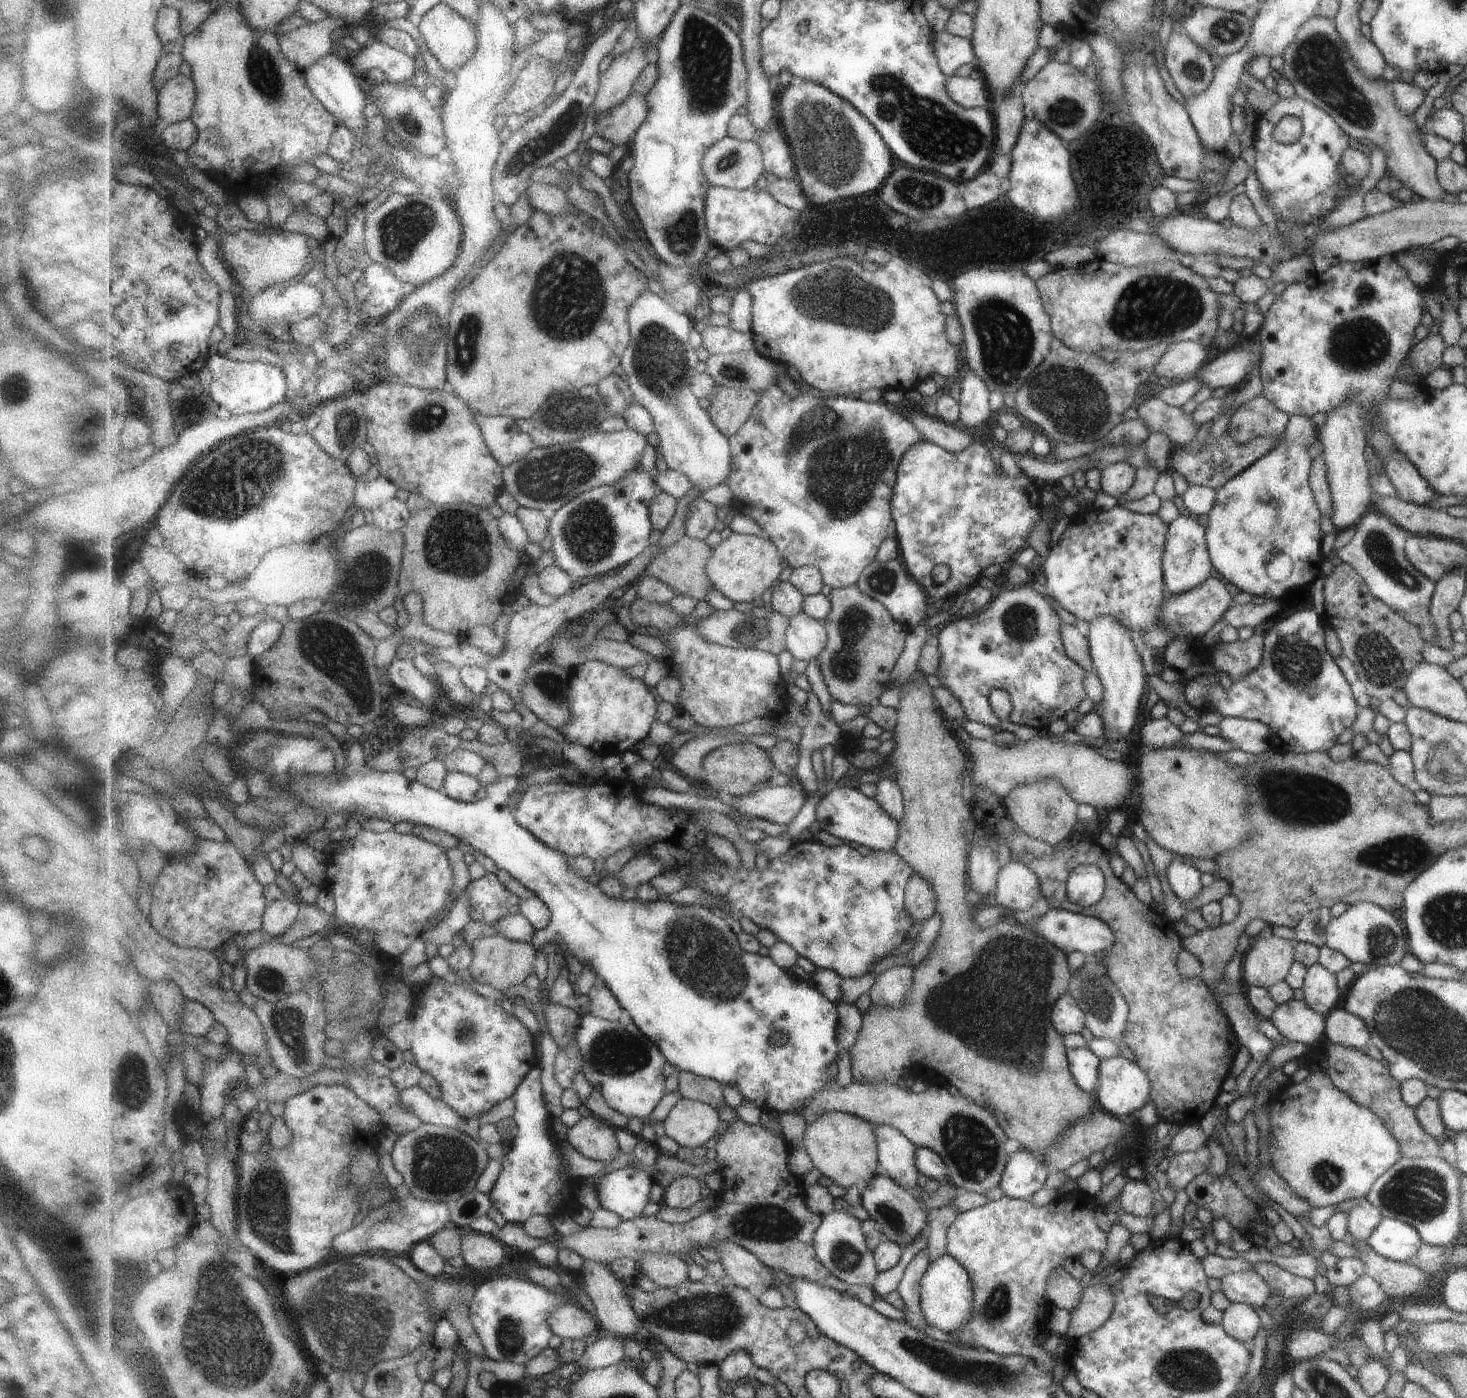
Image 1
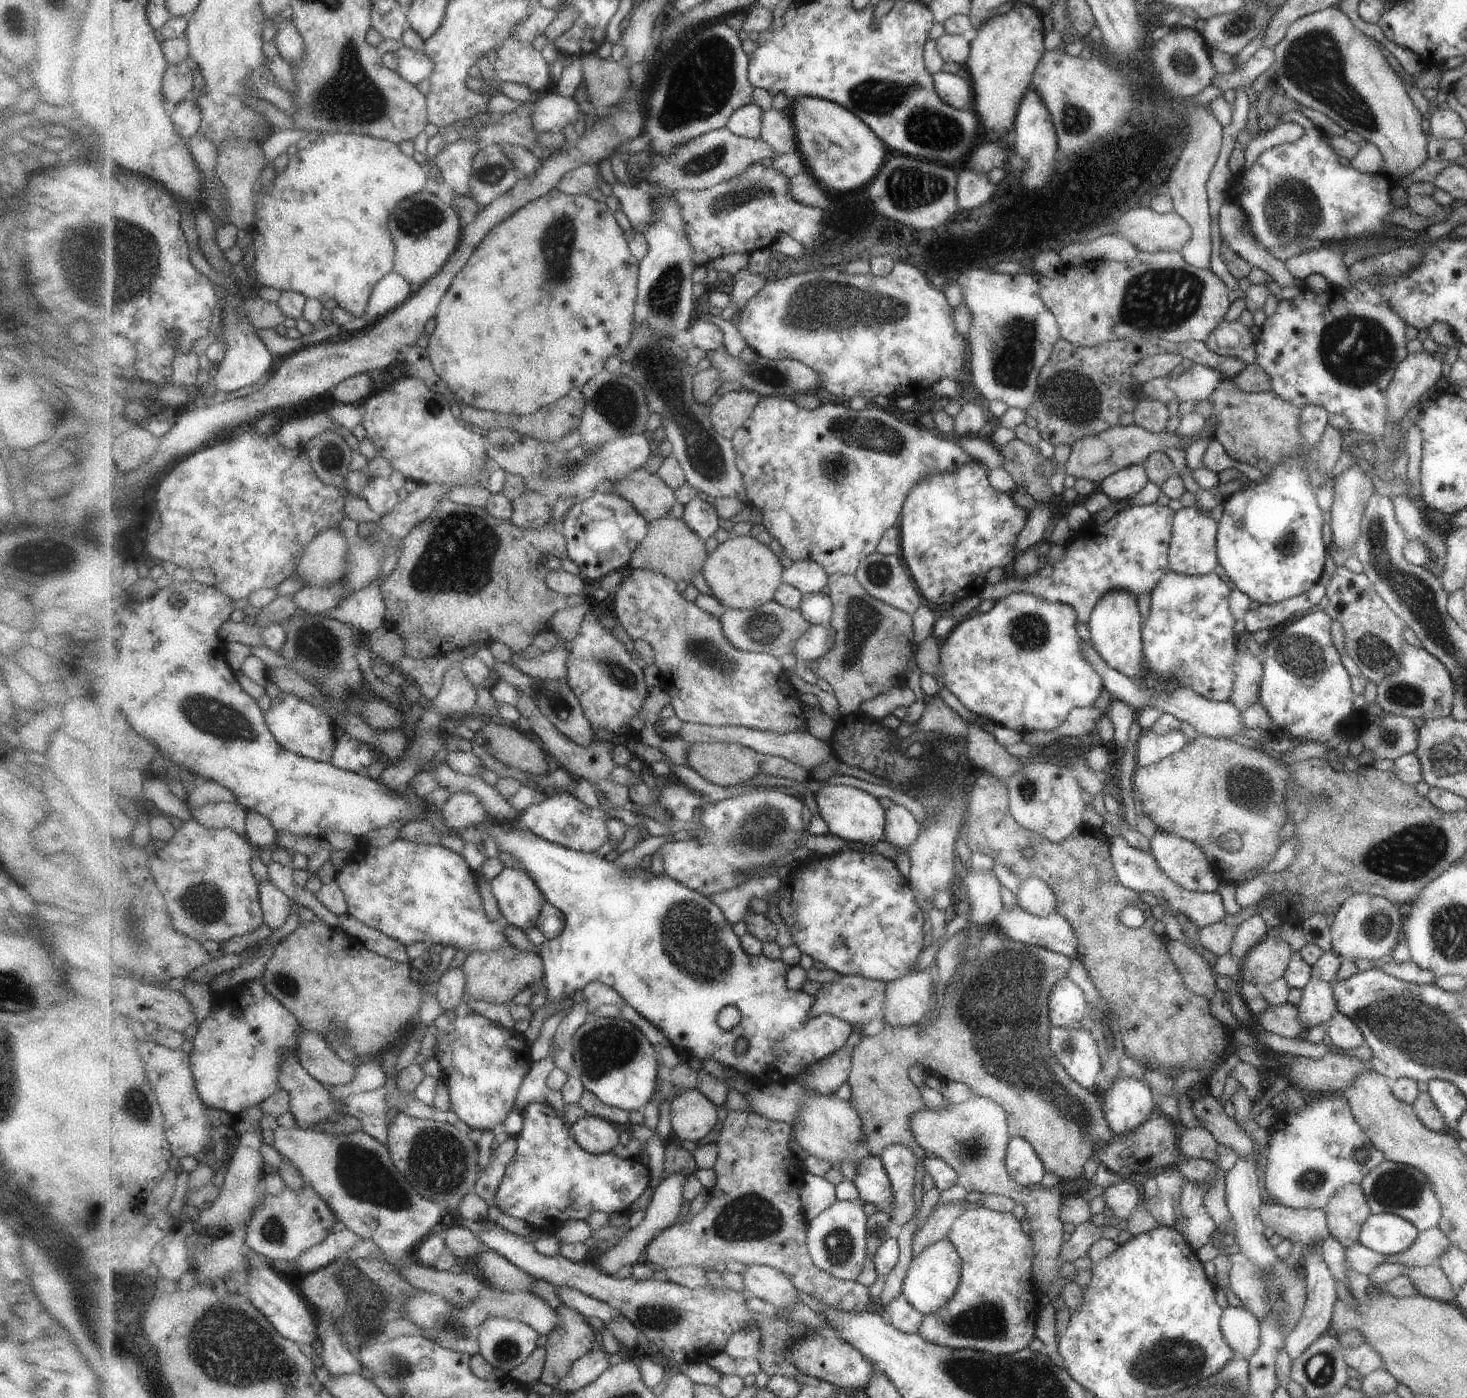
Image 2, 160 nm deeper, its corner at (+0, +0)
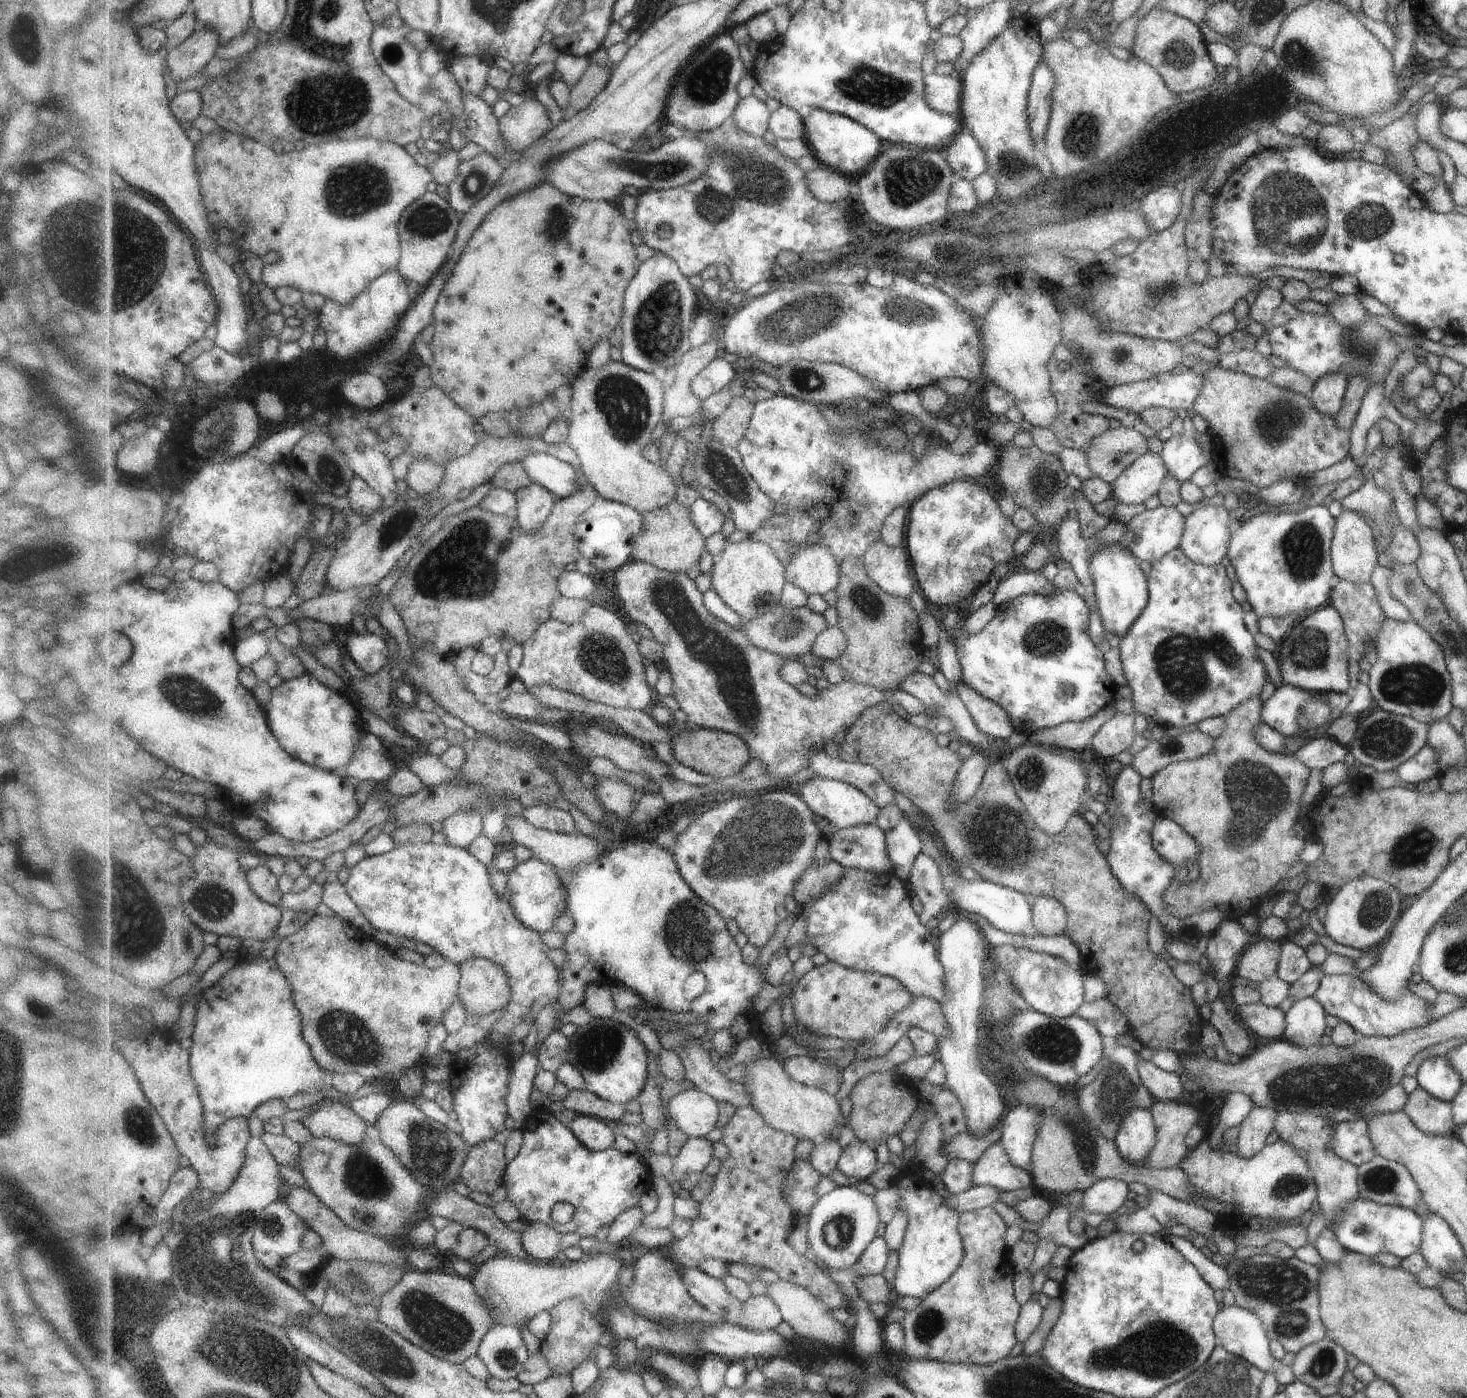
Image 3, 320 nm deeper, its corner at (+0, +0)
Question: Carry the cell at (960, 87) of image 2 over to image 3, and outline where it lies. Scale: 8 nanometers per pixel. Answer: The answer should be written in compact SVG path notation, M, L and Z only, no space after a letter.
M929 73L924 78L926 84L926 101L937 112L961 118L963 79L959 75L949 76Z

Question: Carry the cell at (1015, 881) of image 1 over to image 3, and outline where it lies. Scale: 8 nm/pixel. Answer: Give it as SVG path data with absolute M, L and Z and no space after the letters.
M1035 895L1030 908L1030 921L1039 935L1052 937L1064 934L1066 912L1057 899Z

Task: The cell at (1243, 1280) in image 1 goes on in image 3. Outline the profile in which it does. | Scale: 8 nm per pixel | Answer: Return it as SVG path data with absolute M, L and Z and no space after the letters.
M1265 1253L1229 1261L1224 1268L1234 1304L1254 1312L1262 1322L1267 1340L1276 1340L1283 1352L1294 1355L1304 1346L1324 1337L1318 1313L1316 1280L1318 1268L1296 1257L1276 1258Z

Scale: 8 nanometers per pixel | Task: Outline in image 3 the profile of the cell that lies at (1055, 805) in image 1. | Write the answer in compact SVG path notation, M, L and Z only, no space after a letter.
M1027 741L1015 747L1012 751L1006 752L999 760L1002 765L1005 765L1005 772L1011 778L1012 784L1016 789L1016 795L1025 802L1025 810L1029 814L1030 822L1048 835L1057 834L1062 830L1065 823L1068 822L1068 818L1077 813L1077 807L1083 800L1084 794L1086 794L1089 777L1086 775L1083 763L1073 754L1069 755L1069 752L1067 754L1055 753Z

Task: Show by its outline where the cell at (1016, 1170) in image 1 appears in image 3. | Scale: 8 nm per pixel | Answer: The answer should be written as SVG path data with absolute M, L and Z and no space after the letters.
M1020 1104L1015 1108L1006 1111L1007 1116L1003 1116L1003 1143L1006 1148L1008 1159L1018 1167L1030 1172L1030 1150L1035 1140L1036 1130L1040 1123L1042 1112L1035 1105Z

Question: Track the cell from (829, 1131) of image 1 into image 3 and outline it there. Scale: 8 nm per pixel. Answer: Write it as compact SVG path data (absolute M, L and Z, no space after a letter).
M778 1057L755 1059L745 1063L746 1067L742 1086L750 1096L750 1104L765 1119L765 1122L780 1131L794 1134L797 1138L809 1138L813 1143L820 1140L821 1136L831 1134L833 1128L839 1124L848 1124L839 1102L835 1096L823 1089L794 1081L785 1067L782 1059Z

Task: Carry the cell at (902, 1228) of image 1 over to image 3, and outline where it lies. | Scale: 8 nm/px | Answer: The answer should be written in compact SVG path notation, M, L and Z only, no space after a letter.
M854 1139L842 1149L836 1164L836 1168L843 1174L854 1177L858 1181L867 1180L879 1167L873 1147L859 1139Z

